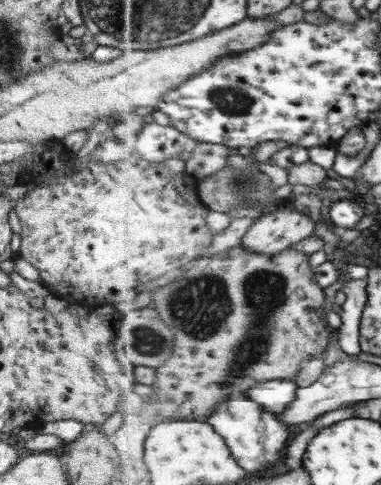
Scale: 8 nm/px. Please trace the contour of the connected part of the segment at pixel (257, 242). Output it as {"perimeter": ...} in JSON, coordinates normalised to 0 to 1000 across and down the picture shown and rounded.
{"perimeter":[[[756,429],[693,441],[669,454],[633,493],[633,507],[675,522],[730,524],[822,482],[822,449]]]}

